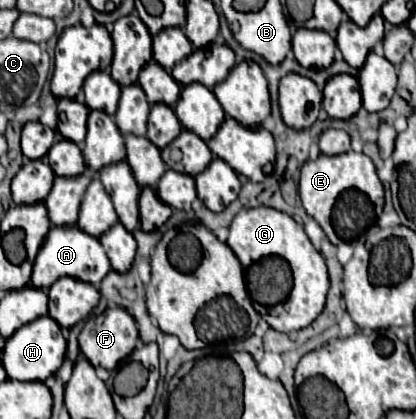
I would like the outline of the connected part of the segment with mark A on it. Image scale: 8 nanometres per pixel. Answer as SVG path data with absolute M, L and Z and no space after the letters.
M52 226L36 254L32 284L42 290L48 290L62 276L72 276L90 284L100 284L100 280L110 272L110 268L110 260L98 238L86 234L78 226Z

